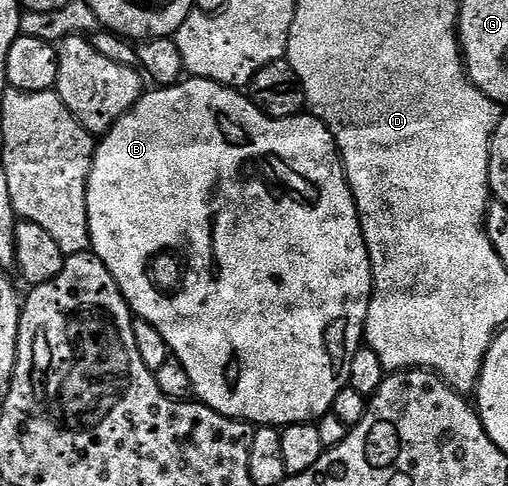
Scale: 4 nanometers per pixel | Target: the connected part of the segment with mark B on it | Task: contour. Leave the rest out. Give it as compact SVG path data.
M186 78L177 84L158 86L155 92L147 91L138 100L138 104L131 112L124 114L110 127L109 132L101 137L100 143L94 149L94 165L90 167L90 177L86 183L86 201L88 202L88 226L90 227L90 248L108 266L112 278L120 286L124 298L130 303L130 310L139 320L147 320L156 330L160 330L160 338L168 342L173 359L182 363L184 370L188 370L188 378L194 387L193 395L203 404L207 404L212 410L216 410L221 416L227 416L233 420L245 420L251 426L285 426L287 424L313 424L322 416L331 415L336 394L340 394L342 388L347 387L348 366L352 362L352 354L363 343L366 331L366 315L370 305L370 296L374 292L374 279L372 278L372 266L368 258L368 250L364 242L364 234L358 217L358 207L354 201L354 195L350 184L346 181L346 172L342 169L342 157L338 154L338 143L334 140L332 129L324 122L320 122L315 116L303 114L301 116L289 116L283 120L274 120L263 114L257 106L250 101L249 95L241 91L227 88L224 84L218 84L214 80L199 80Z

